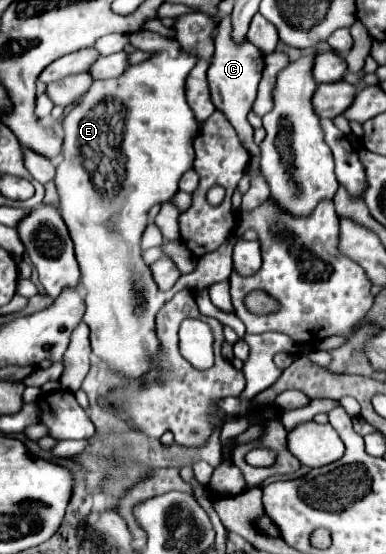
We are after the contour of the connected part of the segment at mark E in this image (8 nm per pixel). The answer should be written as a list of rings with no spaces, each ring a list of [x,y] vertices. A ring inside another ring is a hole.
[[[152,31],[132,33],[130,43],[134,49],[150,53],[150,59],[126,67],[120,77],[94,81],[80,103],[64,117],[64,159],[56,169],[54,183],[60,195],[60,211],[66,219],[82,271],[82,285],[86,289],[84,323],[90,327],[92,351],[108,369],[122,373],[126,379],[136,379],[152,367],[150,355],[158,351],[158,339],[154,335],[154,317],[158,309],[184,287],[198,291],[214,281],[226,281],[232,269],[234,245],[232,239],[226,239],[216,251],[200,257],[202,265],[190,274],[182,274],[175,284],[175,291],[162,293],[154,287],[150,269],[140,259],[140,235],[148,225],[148,209],[156,203],[166,203],[176,195],[180,177],[192,169],[192,141],[200,131],[200,123],[186,103],[184,83],[198,59],[194,51],[182,51],[178,41],[160,37]]]

